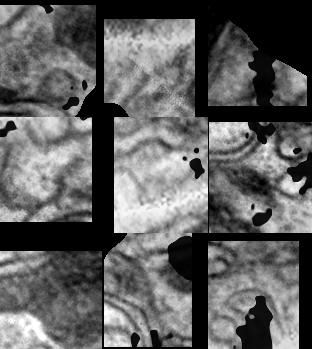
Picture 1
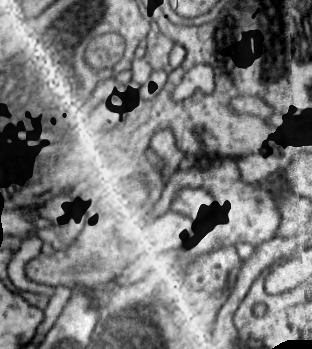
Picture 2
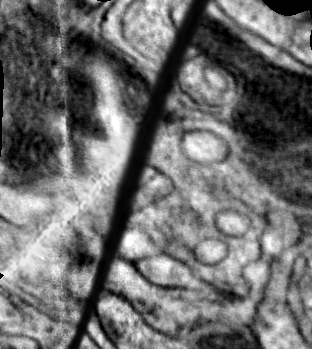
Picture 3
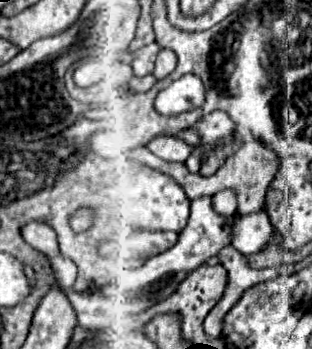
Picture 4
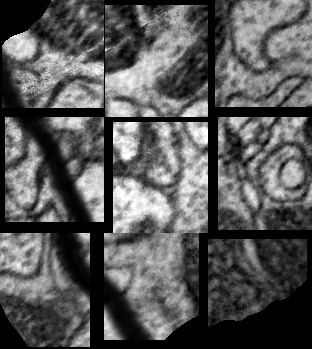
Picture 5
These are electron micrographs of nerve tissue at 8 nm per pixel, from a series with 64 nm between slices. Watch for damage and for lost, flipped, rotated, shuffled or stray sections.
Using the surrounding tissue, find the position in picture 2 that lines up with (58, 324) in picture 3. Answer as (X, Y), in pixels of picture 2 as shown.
(305, 259)

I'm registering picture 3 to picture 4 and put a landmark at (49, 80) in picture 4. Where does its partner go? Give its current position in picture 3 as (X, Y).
(263, 85)

